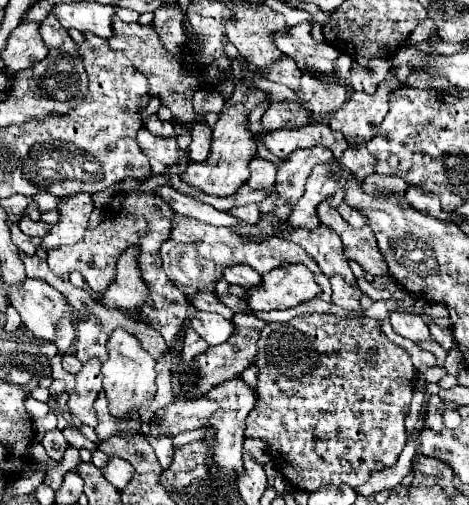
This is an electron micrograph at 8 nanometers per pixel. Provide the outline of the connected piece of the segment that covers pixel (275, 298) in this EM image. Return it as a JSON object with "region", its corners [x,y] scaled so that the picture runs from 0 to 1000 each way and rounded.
{"region":[[[642,523],[599,527],[557,547],[557,562],[522,570],[527,618],[612,614],[680,582],[667,539]]]}

